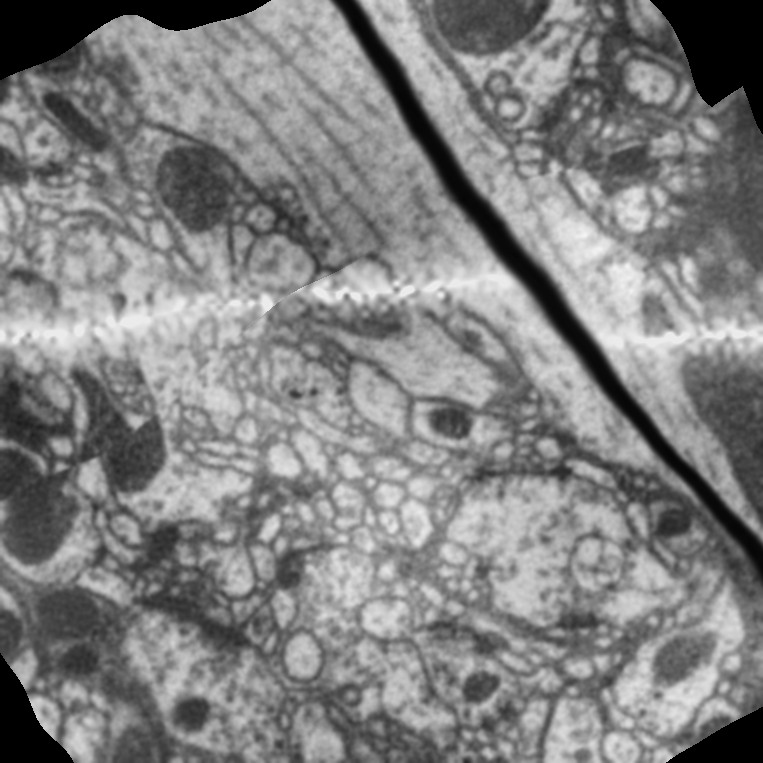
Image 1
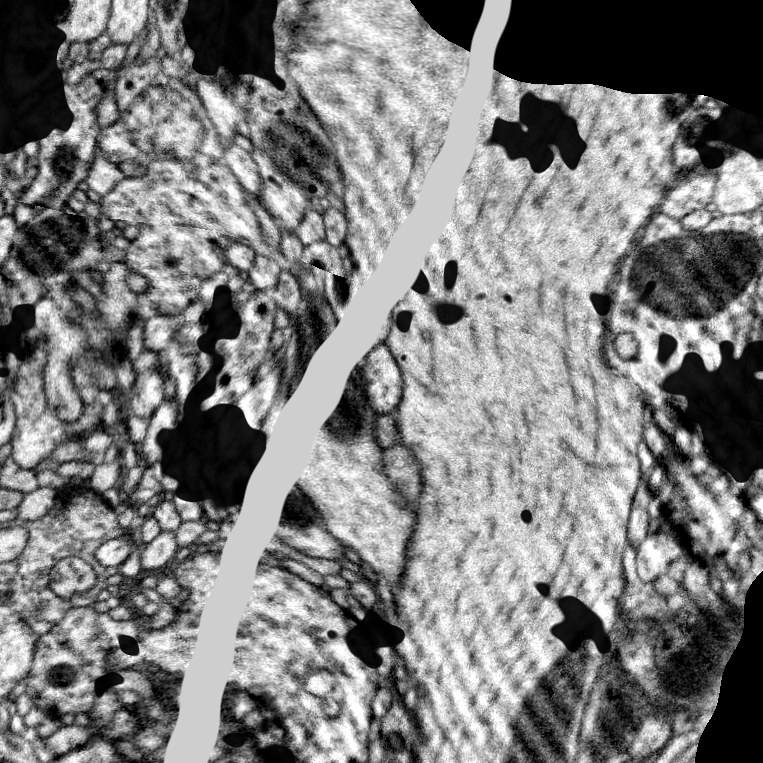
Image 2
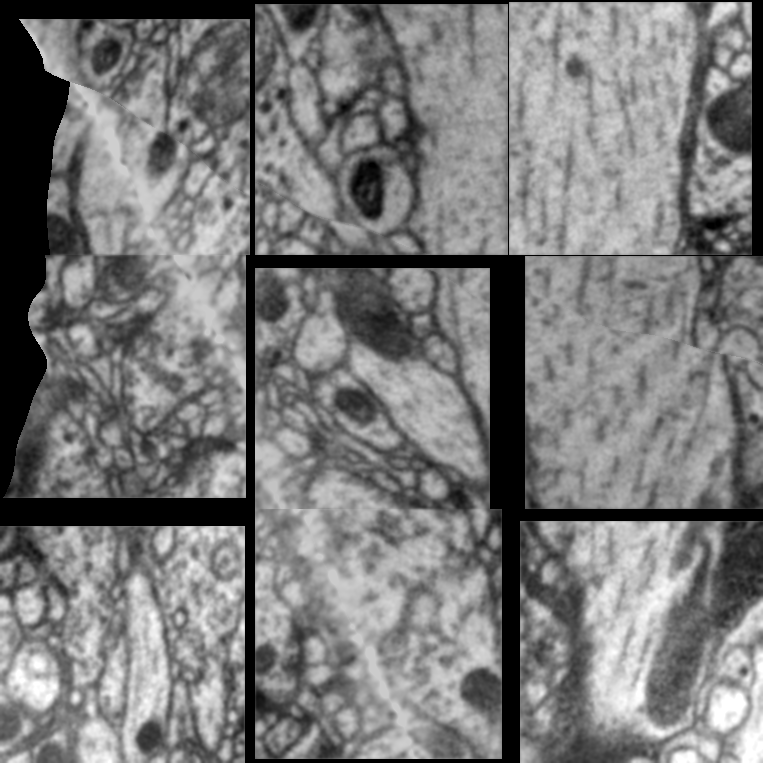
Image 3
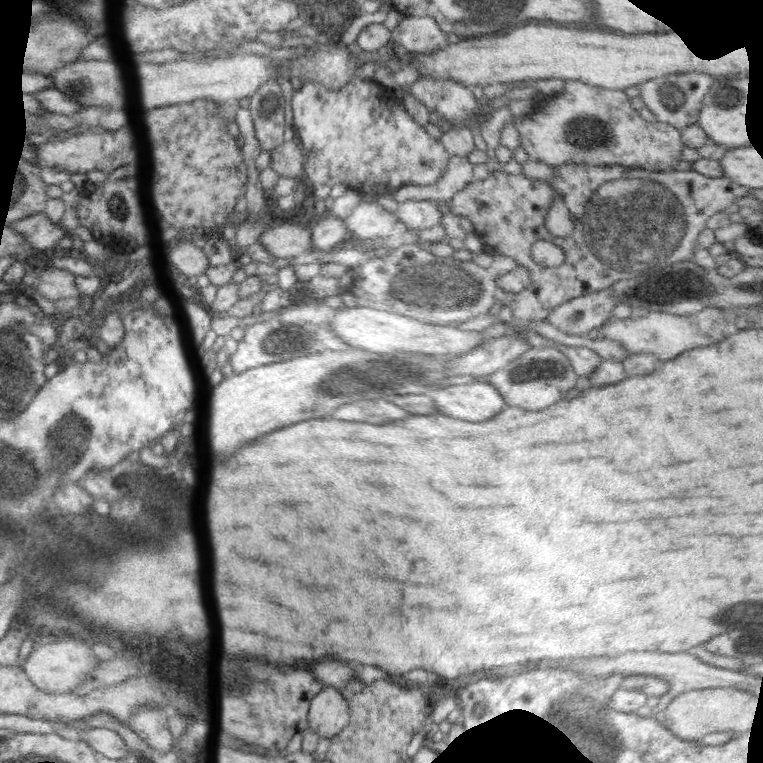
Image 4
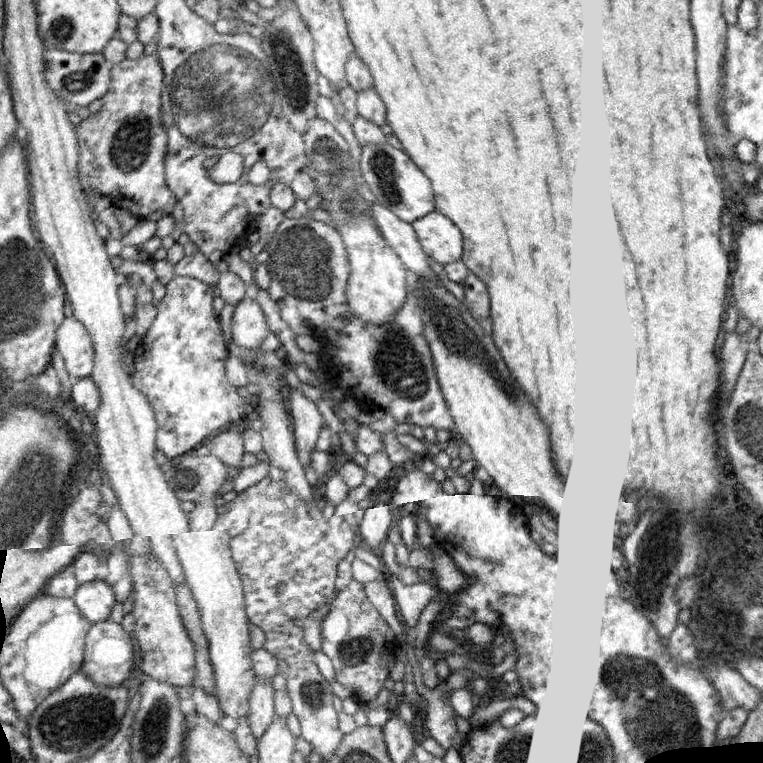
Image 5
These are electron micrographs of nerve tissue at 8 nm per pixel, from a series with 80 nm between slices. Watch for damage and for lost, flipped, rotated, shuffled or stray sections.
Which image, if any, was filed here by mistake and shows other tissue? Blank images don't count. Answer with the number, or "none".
none

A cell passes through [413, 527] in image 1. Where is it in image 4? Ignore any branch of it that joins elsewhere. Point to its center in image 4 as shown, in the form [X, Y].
[183, 257]

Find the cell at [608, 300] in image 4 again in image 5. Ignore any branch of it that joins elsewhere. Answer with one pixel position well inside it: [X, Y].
[381, 288]

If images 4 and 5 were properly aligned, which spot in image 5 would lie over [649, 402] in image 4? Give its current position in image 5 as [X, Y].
[400, 75]

